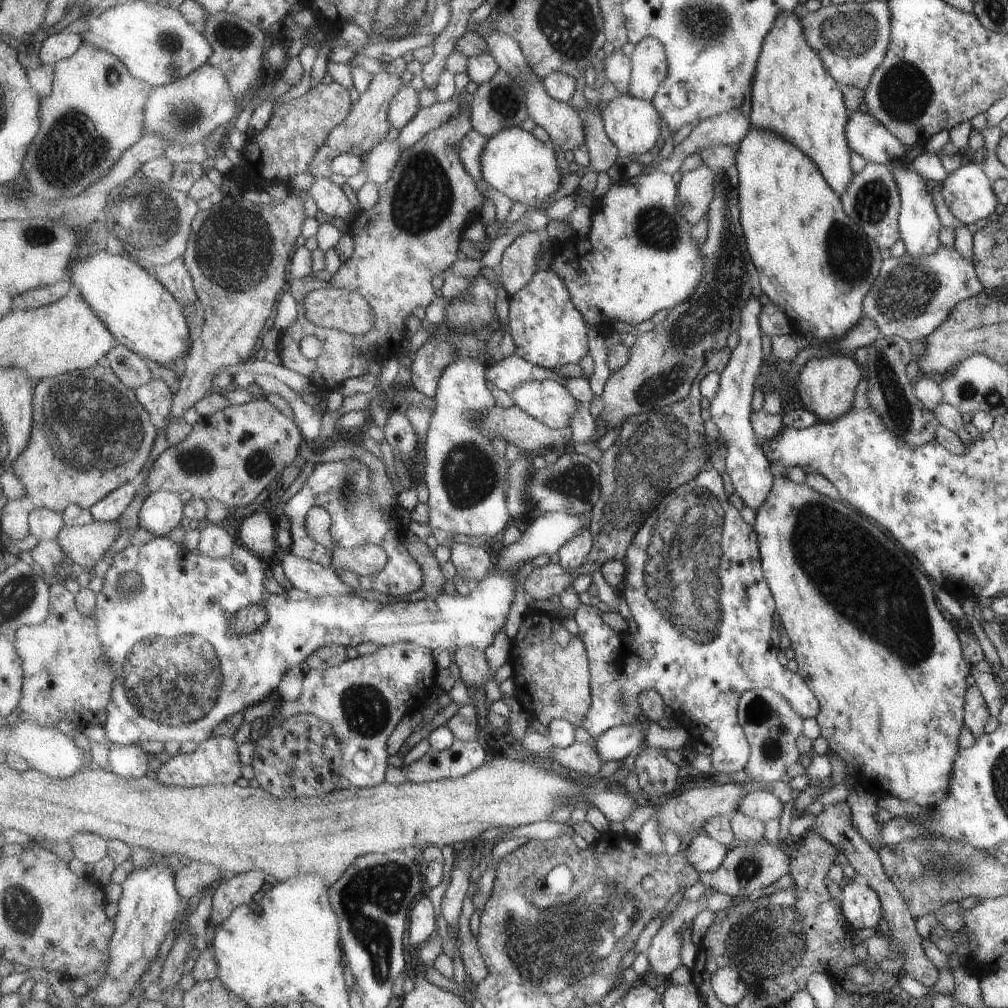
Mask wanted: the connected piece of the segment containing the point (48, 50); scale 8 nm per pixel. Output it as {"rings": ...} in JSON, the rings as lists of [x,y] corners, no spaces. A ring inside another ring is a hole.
{"rings":[[[59,32],[49,35],[40,52],[40,62],[55,66],[59,61],[73,56],[81,45],[85,44],[81,34]]]}

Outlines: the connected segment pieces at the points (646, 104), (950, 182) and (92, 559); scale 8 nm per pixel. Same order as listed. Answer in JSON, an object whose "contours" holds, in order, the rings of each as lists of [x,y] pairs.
{"contours":[[[[617,95],[603,110],[603,118],[606,124],[606,131],[613,139],[613,142],[632,156],[645,154],[651,150],[659,137],[664,136],[666,130],[662,120],[662,114],[657,110],[653,101],[648,101],[633,95]]],[[[963,161],[953,172],[946,174],[939,188],[951,214],[966,226],[986,218],[998,203],[991,180],[977,163]]],[[[94,520],[85,526],[64,526],[56,539],[69,562],[91,572],[119,535],[116,521]]]]}

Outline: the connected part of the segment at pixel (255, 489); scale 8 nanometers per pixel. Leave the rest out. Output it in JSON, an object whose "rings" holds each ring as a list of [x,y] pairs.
{"rings":[[[267,399],[233,405],[203,417],[192,433],[158,456],[147,476],[149,494],[168,490],[200,494],[205,500],[217,499],[229,506],[251,504],[279,474],[299,457],[302,432],[295,418],[285,416]]]}

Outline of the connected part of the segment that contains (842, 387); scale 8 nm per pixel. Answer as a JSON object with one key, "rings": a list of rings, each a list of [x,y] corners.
{"rings":[[[833,351],[823,358],[809,358],[796,370],[795,378],[796,391],[804,408],[819,421],[834,421],[844,415],[852,406],[853,390],[860,382],[859,368],[855,366],[853,357],[841,351]]]}

